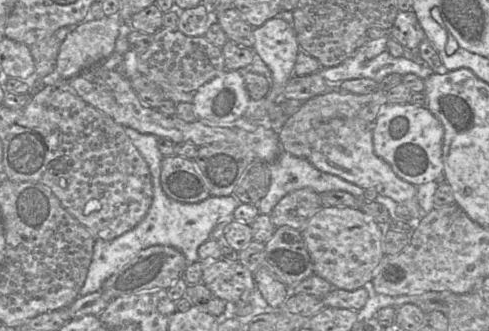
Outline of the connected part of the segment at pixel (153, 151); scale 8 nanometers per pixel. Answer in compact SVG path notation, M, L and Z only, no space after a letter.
M124 127L124 132L149 167L153 187L152 203L144 218L133 229L112 240L95 239L88 273L79 291L80 297L100 291L107 278L126 265L141 250L153 245L178 249L184 255L187 265L199 261L197 250L200 245L210 239L217 224L243 204L234 195L210 196L198 203L182 203L169 198L160 184L161 162L164 157L158 149L157 136L142 134L129 127Z

